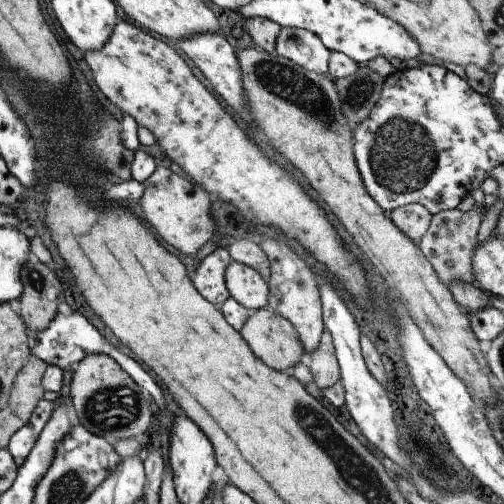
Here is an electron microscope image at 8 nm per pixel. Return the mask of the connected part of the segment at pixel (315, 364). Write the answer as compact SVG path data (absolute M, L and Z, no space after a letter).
M327 328L322 333L316 350L307 356L306 361L317 386L321 389L328 388L341 380L341 370L337 361L333 338Z

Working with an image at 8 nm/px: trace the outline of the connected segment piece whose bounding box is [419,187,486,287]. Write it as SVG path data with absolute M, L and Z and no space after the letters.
M480 188L472 190L470 195L475 200L472 209L462 212L460 209L446 209L431 216L431 223L427 233L422 237L419 249L431 262L440 280L448 287L455 281L476 284L475 270L473 269L473 256L478 240L478 228L482 224L482 216L486 212L484 202L485 194Z

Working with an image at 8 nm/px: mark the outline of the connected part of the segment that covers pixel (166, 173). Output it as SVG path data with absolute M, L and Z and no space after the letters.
M157 166L152 176L142 184L145 192L139 202L144 218L168 246L191 256L212 239L215 226L210 212L212 200L209 192L162 166Z

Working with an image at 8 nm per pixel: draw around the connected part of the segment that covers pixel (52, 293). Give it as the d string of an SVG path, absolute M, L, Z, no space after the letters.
M30 252L29 259L20 269L23 293L20 299L20 316L28 330L41 331L62 309L58 304L64 300L64 290L56 280L56 274L40 264L38 257Z

